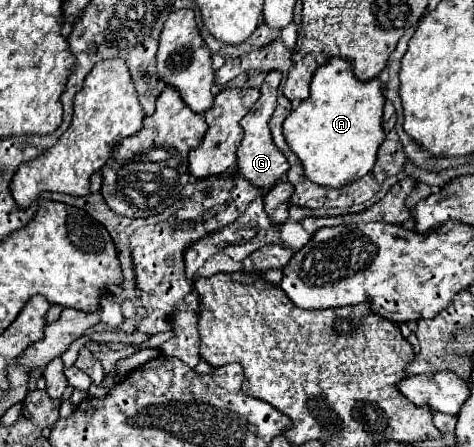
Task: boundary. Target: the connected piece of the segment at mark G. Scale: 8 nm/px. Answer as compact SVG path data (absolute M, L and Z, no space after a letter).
M273 71L267 73L263 85L261 85L261 97L259 101L253 105L253 109L247 113L245 119L241 119L241 127L243 127L243 141L237 149L237 167L239 167L239 175L245 177L251 185L255 185L257 189L271 189L277 181L281 181L281 177L287 173L289 163L283 157L283 153L273 145L271 139L271 131L269 131L269 119L275 111L275 103L277 103L277 87L281 83L281 71Z

